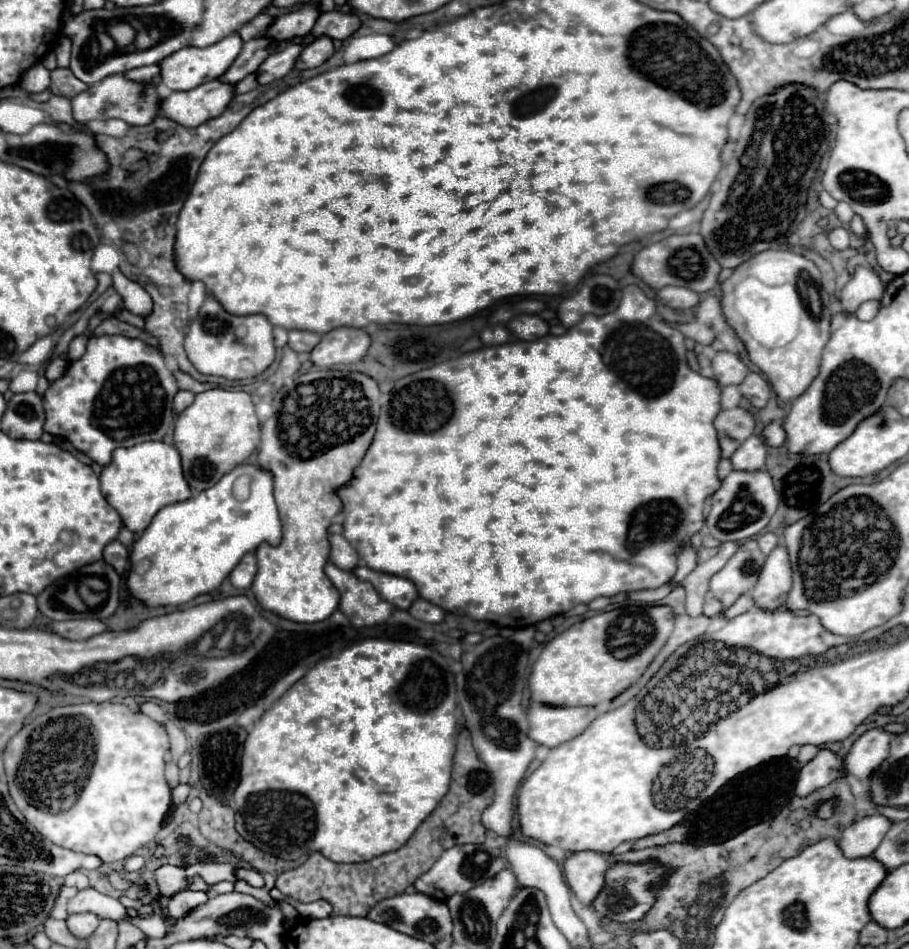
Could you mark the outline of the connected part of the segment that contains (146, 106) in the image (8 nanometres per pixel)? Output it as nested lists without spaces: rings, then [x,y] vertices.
[[[113,74],[113,76],[107,76],[105,80],[101,80],[99,84],[89,86],[85,92],[77,94],[71,100],[71,106],[73,106],[73,118],[79,124],[85,124],[89,120],[121,118],[133,126],[147,126],[161,112],[161,102],[163,102],[163,98],[157,94],[155,86],[143,84],[143,82],[133,82],[121,74],[119,76]]]

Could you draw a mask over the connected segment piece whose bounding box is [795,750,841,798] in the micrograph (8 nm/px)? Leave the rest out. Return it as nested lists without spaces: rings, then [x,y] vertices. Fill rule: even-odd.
[[[819,750],[819,754],[801,768],[795,794],[803,798],[831,784],[839,774],[841,774],[841,760],[831,750]]]

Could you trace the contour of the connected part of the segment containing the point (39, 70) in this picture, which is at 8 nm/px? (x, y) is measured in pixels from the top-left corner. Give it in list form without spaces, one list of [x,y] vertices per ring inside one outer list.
[[[41,62],[27,68],[19,80],[19,86],[27,92],[45,92],[49,88],[49,70]]]

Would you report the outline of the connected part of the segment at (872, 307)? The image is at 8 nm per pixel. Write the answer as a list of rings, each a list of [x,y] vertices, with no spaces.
[[[871,300],[871,302],[863,302],[859,306],[859,310],[855,312],[855,316],[859,320],[871,320],[871,318],[875,318],[877,312],[879,312],[879,302],[877,300]]]

